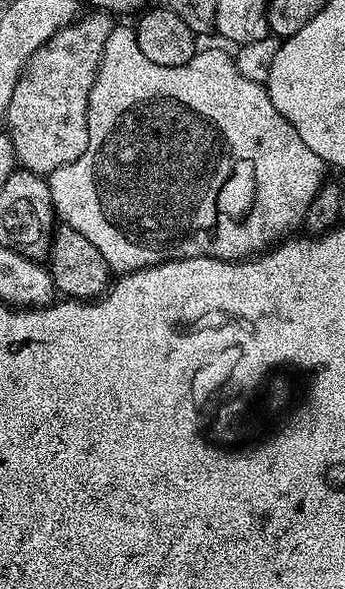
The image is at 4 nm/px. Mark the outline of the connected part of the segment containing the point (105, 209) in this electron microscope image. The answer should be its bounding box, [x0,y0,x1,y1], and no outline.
[47,25,287,272]

